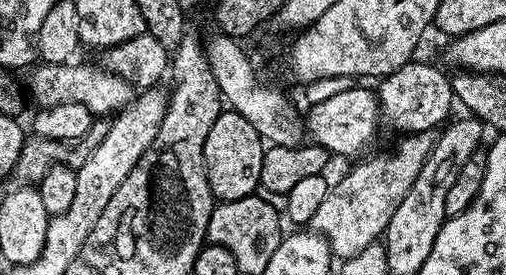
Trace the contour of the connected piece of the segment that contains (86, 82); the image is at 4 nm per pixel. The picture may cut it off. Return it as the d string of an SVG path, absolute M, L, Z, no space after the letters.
M41 64L32 71L34 74L29 78L29 90L33 93L34 100L38 102L36 104L38 107L75 104L76 106L84 106L94 116L113 116L133 101L135 97L134 87L119 76L112 74L110 70L106 70L97 64L94 66L77 65L50 66Z

